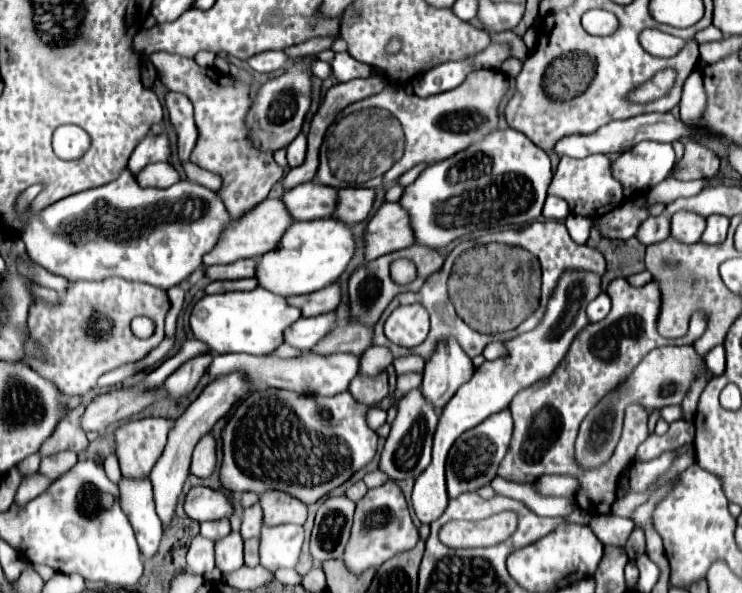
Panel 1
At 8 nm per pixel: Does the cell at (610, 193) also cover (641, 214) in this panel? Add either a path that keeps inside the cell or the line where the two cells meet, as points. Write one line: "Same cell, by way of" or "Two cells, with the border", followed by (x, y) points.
Two cells, with the border (595, 221), (604, 217), (608, 212), (615, 210), (626, 200)

